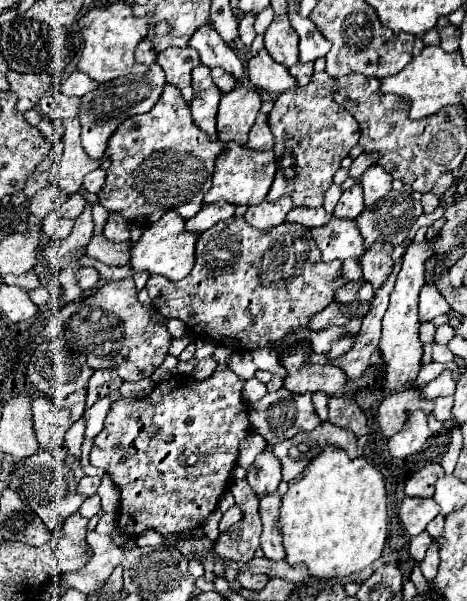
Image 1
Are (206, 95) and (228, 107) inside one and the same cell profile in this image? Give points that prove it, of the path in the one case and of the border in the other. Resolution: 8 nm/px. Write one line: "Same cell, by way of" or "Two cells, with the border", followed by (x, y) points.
Two cells, with the border (218, 139), (216, 117), (218, 112), (218, 105), (221, 99), (221, 94)

